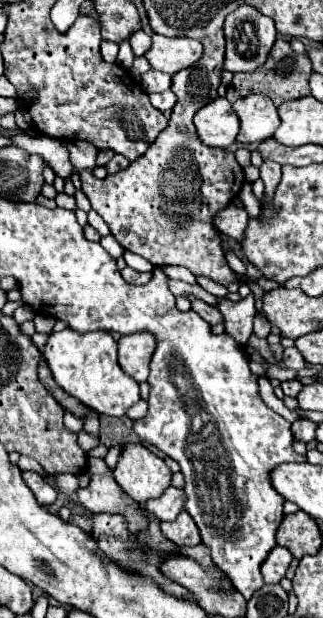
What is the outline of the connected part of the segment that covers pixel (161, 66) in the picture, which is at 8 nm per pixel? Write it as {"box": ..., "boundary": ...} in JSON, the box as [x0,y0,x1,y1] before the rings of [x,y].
{"box":[144,35,202,75],"boundary":[[[152,35],[152,45],[144,55],[154,71],[174,75],[202,57],[202,45],[196,39],[170,39],[164,35]]]}

